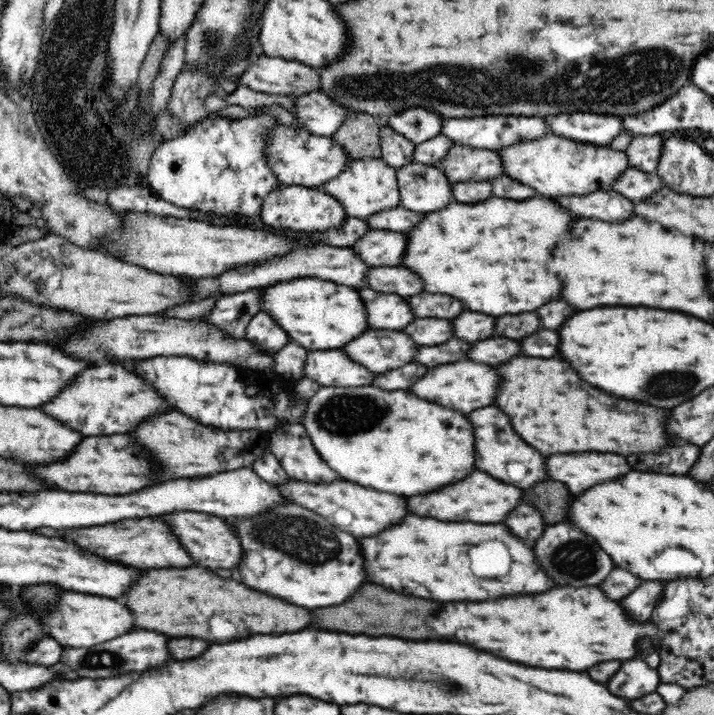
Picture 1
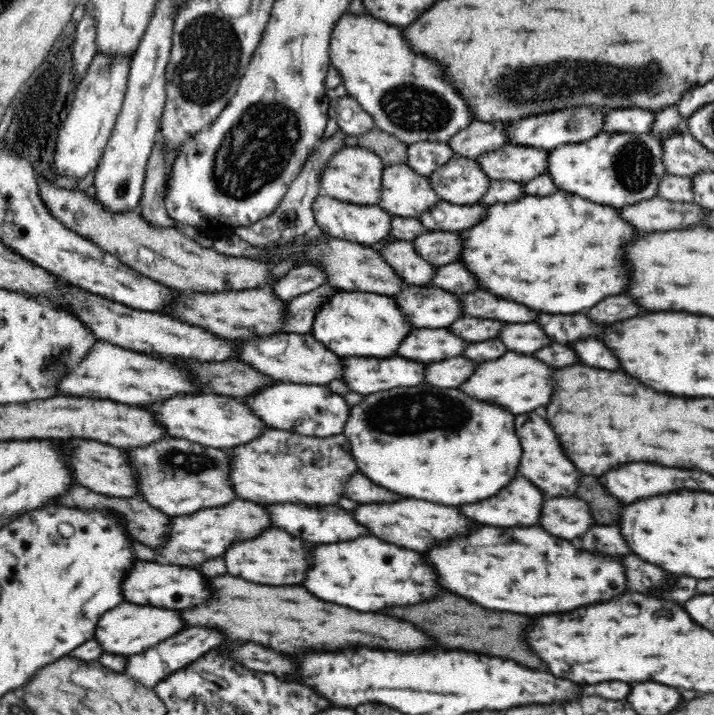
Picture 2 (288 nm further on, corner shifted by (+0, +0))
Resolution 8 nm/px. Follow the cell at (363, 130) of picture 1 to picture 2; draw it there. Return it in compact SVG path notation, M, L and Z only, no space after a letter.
M372 130L366 132L360 138L360 148L368 148L370 152L378 154L384 162L384 166L400 166L408 162L408 146L406 142L402 142L400 138L396 138L394 134L382 132L382 130Z

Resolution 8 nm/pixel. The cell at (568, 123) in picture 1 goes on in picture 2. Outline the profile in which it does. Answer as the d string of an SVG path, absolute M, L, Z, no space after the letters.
M620 108L620 110L608 110L604 132L608 134L650 134L656 122L654 110L648 108Z

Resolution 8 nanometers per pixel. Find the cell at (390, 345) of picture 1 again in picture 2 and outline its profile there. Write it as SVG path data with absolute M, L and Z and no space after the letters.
M412 328L402 346L398 348L400 358L412 358L422 362L442 362L452 356L464 354L470 342L460 338L450 328L428 330L428 328Z

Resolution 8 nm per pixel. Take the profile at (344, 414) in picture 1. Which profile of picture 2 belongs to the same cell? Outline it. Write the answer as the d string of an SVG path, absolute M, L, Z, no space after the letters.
M424 384L424 386L412 386L412 388L394 388L394 390L382 390L376 394L368 394L364 396L364 404L362 406L350 406L350 418L348 424L344 428L344 436L350 440L352 446L352 454L358 462L358 468L362 470L362 474L366 474L374 484L380 484L392 492L404 494L408 498L418 498L418 500L428 500L428 502L436 502L436 504L444 504L444 506L464 506L464 504L476 504L480 500L492 498L496 496L500 490L504 490L506 486L510 486L516 476L518 476L518 468L524 462L524 448L522 448L522 440L518 438L516 432L516 416L508 410L504 410L502 406L490 404L490 402L482 402L476 400L472 396L468 396L466 392L462 392L460 388L438 388L432 384Z

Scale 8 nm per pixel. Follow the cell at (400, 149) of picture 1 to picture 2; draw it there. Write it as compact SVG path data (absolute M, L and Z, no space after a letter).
M420 142L408 146L408 166L426 178L432 178L436 170L446 166L452 158L456 158L450 144L434 144L434 142Z

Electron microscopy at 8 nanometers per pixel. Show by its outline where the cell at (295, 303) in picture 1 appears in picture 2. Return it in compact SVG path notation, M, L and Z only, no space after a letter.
M338 292L318 312L312 324L312 336L342 358L396 358L398 348L412 332L412 322L404 316L394 296L368 292Z

